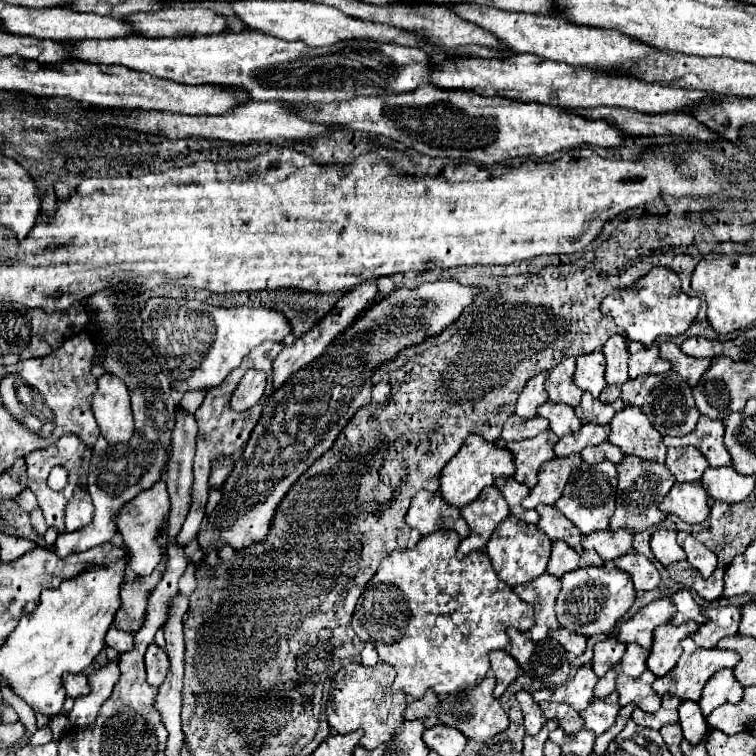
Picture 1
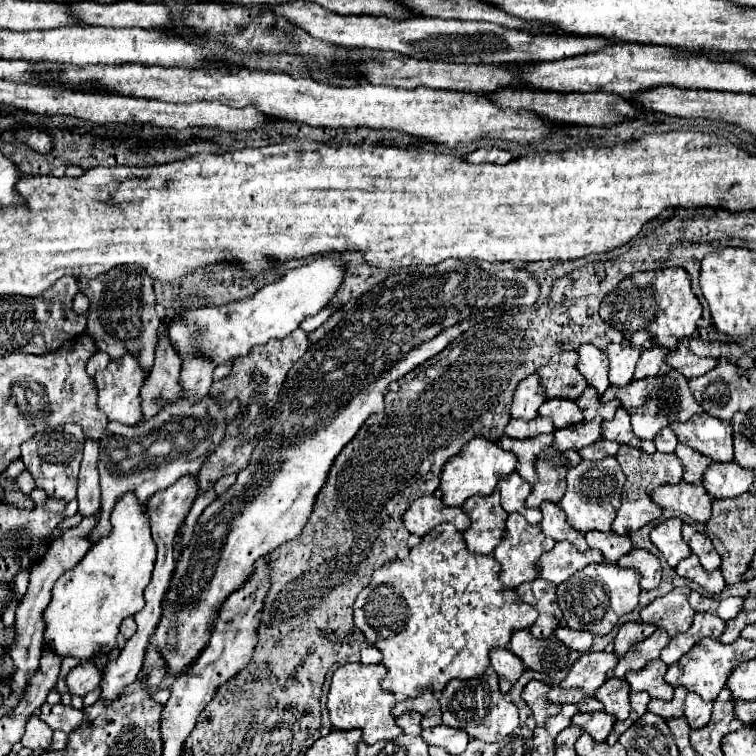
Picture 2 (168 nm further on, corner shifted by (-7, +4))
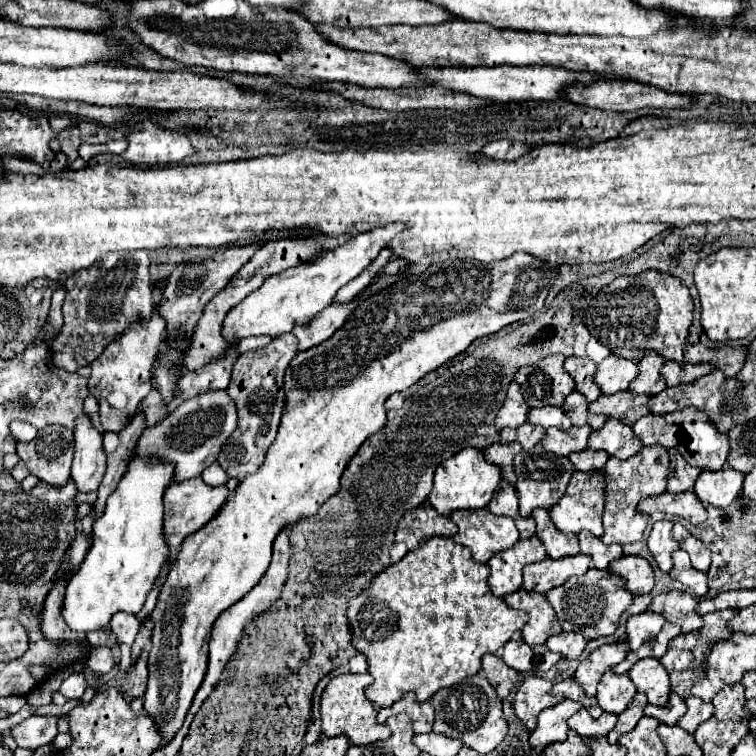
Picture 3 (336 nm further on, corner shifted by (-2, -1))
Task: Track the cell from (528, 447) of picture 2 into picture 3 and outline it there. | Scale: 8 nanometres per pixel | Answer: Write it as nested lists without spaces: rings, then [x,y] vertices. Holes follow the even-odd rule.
[[[493,443],[491,447],[487,447],[485,451],[485,459],[489,463],[495,463],[497,467],[501,467],[501,477],[515,485],[515,471],[513,471],[513,457],[517,453],[521,453],[521,445],[519,443]]]

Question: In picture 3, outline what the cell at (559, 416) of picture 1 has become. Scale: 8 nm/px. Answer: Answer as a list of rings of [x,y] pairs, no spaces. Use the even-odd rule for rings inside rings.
[[[541,407],[541,409],[531,409],[527,421],[533,423],[533,425],[541,425],[543,429],[549,429],[549,427],[569,429],[569,427],[571,427],[569,419],[565,417],[565,413],[563,413],[559,407]]]

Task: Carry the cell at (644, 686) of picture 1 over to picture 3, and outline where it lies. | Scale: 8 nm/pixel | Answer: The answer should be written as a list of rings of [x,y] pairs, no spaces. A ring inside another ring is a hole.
[[[641,659],[633,665],[629,671],[635,687],[639,691],[645,691],[651,705],[665,705],[671,693],[669,673],[657,659]]]

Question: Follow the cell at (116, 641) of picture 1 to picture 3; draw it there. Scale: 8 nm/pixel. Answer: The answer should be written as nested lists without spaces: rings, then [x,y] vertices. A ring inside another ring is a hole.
[[[119,611],[113,615],[111,623],[109,623],[109,629],[115,633],[117,641],[119,643],[127,643],[127,645],[133,645],[137,633],[139,633],[139,619],[133,615],[133,613],[125,613],[125,611]]]

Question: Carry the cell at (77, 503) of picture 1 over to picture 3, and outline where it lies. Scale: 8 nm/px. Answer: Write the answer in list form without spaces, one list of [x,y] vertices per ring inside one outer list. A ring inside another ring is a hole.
[[[87,413],[75,421],[75,459],[71,465],[71,477],[81,493],[95,491],[105,475],[105,451],[103,435],[95,429]]]

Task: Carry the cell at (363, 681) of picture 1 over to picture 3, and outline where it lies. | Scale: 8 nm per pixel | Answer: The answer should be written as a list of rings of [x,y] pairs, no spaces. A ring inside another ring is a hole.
[[[369,673],[365,675],[337,675],[329,681],[321,695],[321,731],[325,737],[337,737],[345,735],[353,745],[369,745],[375,741],[385,741],[389,737],[389,727],[379,725],[375,721],[377,711],[365,697],[365,687],[371,685],[373,677]]]

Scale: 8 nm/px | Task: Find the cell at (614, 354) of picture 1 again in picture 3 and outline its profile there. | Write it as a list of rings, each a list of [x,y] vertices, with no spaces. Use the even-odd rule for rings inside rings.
[[[609,355],[603,363],[597,365],[595,383],[605,395],[613,395],[619,391],[627,391],[629,383],[639,375],[637,363],[621,359],[617,355]]]

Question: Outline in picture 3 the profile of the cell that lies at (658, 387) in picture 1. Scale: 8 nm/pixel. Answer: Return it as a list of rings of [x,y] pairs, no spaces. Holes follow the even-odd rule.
[[[621,391],[621,393],[613,393],[613,395],[599,395],[589,405],[589,413],[615,417],[621,423],[633,425],[639,417],[649,413],[647,401],[649,401],[647,395],[637,395],[631,391]]]

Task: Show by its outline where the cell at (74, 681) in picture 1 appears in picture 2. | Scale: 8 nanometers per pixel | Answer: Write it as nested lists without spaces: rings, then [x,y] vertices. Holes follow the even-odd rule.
[[[80,662],[76,668],[70,670],[66,682],[68,682],[70,694],[86,696],[100,684],[100,678],[102,678],[102,672],[94,662]]]

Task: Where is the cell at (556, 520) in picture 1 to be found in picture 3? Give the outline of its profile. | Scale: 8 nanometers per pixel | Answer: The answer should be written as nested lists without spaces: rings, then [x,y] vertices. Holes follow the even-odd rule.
[[[541,507],[533,509],[533,517],[537,521],[537,537],[545,545],[547,555],[551,559],[561,559],[561,557],[569,557],[569,555],[577,555],[579,553],[577,535],[561,533],[555,527],[555,523],[549,519],[547,509],[541,509]]]

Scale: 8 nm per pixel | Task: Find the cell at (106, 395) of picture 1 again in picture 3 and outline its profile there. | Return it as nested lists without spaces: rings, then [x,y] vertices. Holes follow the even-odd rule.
[[[157,307],[153,309],[153,315],[149,319],[139,319],[137,323],[129,323],[125,331],[109,343],[109,347],[91,363],[91,377],[89,377],[89,391],[97,395],[99,407],[101,407],[101,425],[105,431],[119,431],[129,423],[129,415],[137,411],[141,399],[153,389],[151,385],[151,369],[157,359],[159,343],[163,341],[167,323],[161,315],[157,315]]]

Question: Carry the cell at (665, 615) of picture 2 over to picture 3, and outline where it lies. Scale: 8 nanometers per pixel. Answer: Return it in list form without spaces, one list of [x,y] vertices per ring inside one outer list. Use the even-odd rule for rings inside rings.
[[[683,591],[661,593],[653,599],[649,611],[657,611],[667,617],[671,623],[681,623],[681,631],[695,631],[703,627],[701,615],[695,611],[697,599]]]

